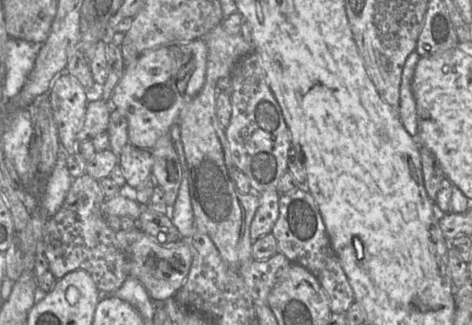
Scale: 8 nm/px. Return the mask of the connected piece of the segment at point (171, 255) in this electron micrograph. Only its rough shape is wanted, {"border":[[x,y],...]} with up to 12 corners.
{"border":[[143,233],[127,251],[128,275],[155,302],[187,278],[187,240],[164,248]]}

